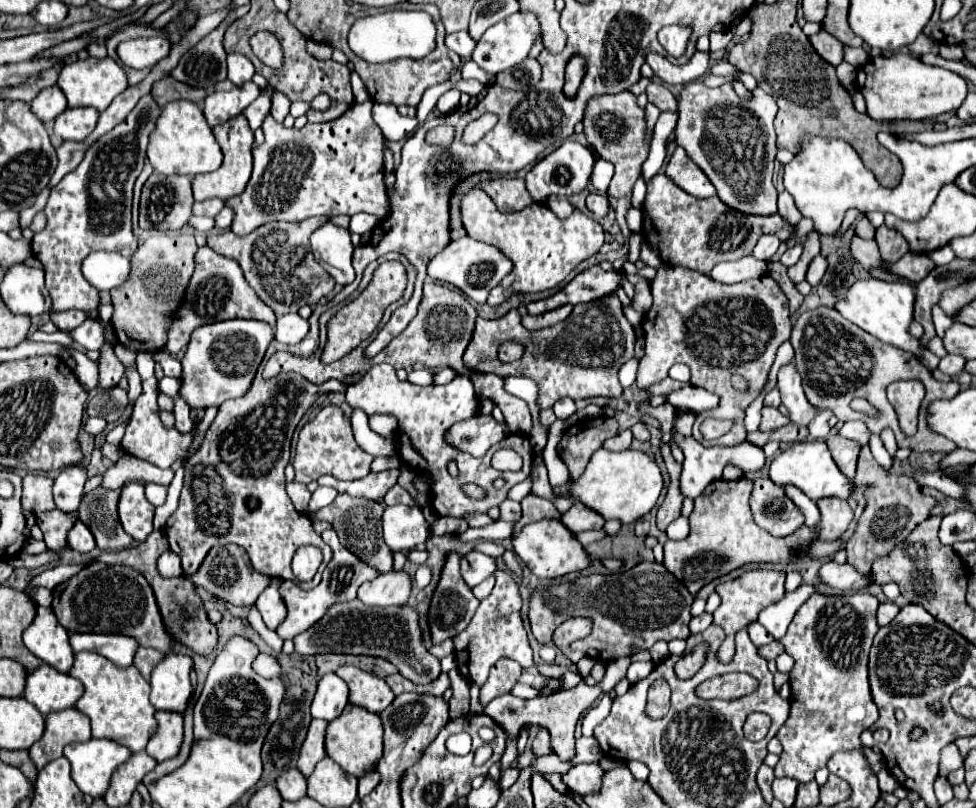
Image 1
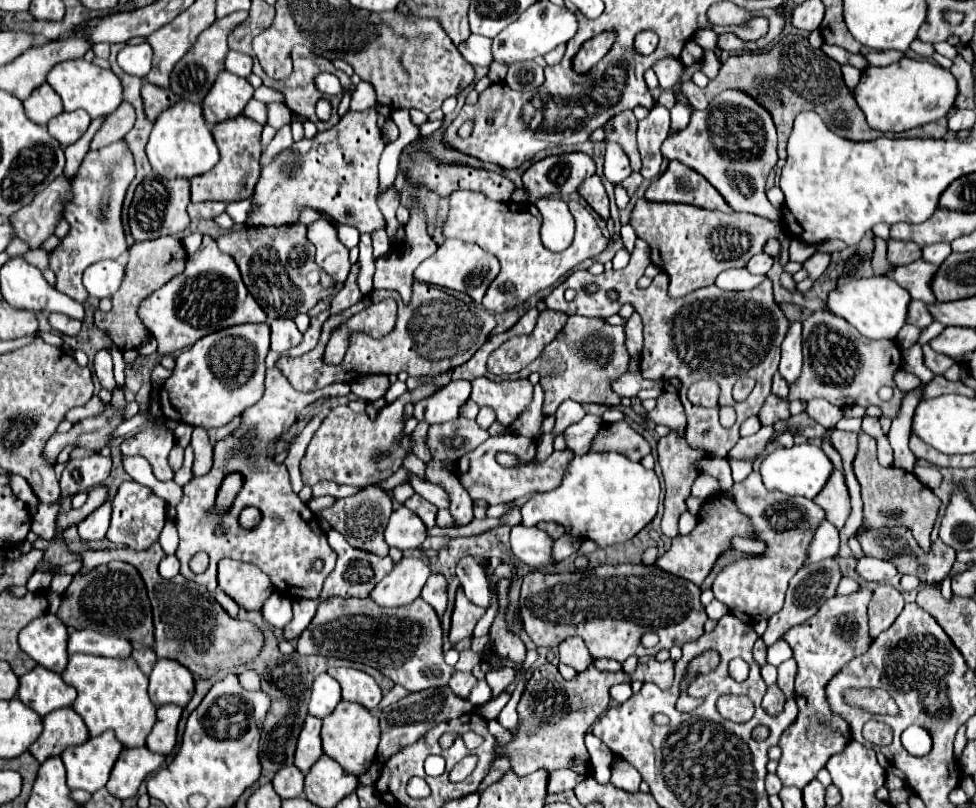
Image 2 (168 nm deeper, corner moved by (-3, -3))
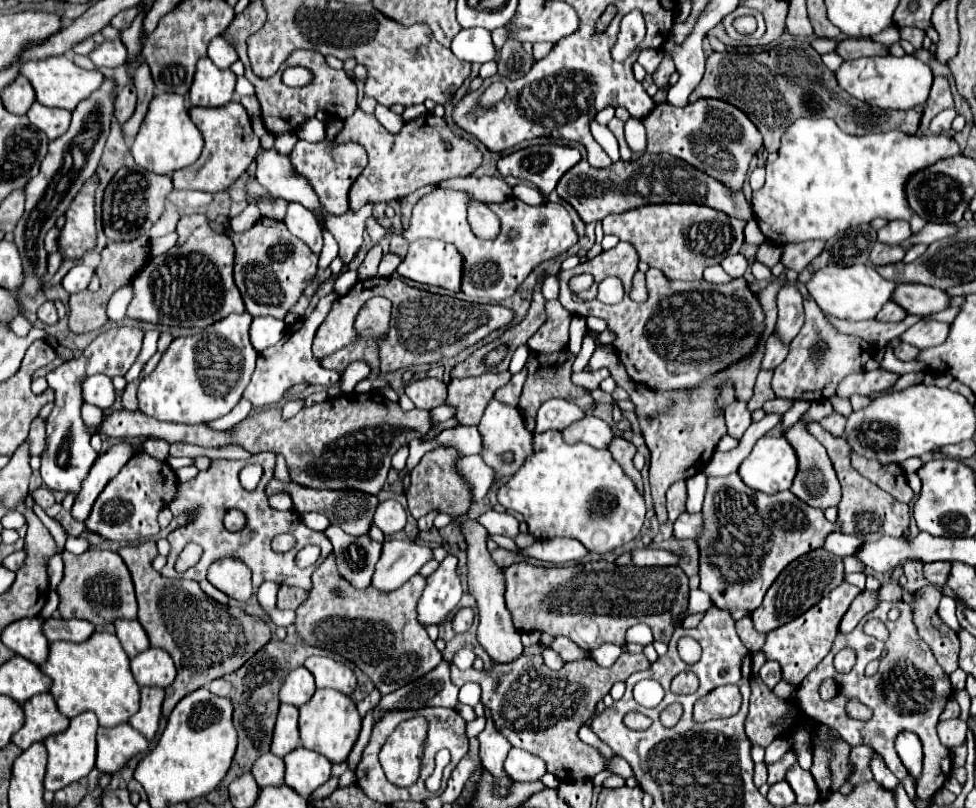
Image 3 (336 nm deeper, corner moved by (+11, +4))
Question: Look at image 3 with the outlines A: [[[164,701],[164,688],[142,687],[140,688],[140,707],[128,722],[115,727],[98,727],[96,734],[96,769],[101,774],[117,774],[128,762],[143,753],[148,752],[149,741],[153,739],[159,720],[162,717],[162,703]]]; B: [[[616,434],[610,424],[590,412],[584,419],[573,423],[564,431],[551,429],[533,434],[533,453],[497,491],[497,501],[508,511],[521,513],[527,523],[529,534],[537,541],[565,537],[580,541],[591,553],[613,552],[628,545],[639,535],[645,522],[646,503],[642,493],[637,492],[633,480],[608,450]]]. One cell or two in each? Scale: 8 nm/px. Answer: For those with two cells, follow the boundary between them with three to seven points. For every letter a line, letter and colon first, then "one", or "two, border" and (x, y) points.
A: two, border (128, 723), (139, 731), (149, 740)
B: two, border (562, 432), (561, 435), (567, 442), (583, 441), (596, 448), (607, 449)

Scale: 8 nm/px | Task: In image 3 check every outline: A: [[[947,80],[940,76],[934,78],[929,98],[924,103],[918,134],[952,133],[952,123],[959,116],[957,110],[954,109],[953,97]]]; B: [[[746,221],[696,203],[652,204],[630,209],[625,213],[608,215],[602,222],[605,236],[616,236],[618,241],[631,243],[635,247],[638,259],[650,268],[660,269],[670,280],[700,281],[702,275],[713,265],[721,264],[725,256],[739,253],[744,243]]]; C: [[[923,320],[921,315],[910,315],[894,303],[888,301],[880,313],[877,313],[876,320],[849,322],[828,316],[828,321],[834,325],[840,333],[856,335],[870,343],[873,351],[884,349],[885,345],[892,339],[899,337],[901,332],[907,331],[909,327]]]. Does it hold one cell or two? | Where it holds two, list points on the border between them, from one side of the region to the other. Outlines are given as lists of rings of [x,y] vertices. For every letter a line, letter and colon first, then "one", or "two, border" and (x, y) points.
A: two, border (954, 109), (947, 108), (941, 110), (930, 121), (929, 132)
B: one
C: two, border (908, 314), (897, 321), (875, 320)

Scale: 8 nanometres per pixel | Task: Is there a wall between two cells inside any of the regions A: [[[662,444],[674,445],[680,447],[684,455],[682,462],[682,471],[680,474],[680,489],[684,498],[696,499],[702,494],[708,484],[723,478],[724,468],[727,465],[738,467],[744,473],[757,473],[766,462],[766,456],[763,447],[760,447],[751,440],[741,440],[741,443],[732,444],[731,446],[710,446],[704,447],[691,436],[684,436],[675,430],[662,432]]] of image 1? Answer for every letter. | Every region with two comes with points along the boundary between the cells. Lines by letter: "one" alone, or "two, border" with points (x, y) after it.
A: one

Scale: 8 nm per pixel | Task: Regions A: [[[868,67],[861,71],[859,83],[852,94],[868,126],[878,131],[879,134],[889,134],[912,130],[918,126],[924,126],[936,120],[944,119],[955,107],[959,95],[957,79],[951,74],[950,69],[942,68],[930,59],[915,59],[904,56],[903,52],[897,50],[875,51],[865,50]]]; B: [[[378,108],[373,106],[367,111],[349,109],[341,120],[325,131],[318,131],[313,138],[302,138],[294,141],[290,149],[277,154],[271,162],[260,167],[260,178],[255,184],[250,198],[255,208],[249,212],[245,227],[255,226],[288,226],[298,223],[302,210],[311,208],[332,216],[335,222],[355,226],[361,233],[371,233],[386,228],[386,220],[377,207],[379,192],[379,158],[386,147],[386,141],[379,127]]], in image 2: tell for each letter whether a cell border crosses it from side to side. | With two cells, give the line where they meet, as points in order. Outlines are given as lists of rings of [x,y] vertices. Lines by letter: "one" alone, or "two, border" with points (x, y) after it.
A: two, border (904, 56), (888, 65), (868, 66)
B: one

